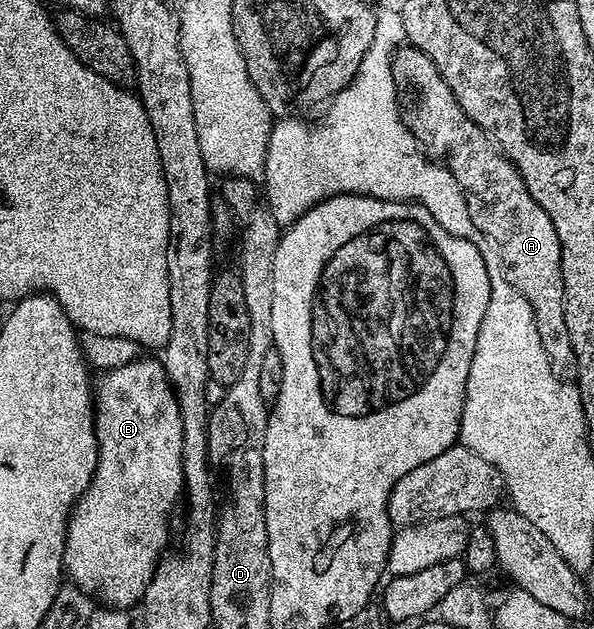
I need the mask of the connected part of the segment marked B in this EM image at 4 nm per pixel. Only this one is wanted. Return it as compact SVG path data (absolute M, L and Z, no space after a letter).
M139 357L133 359L128 365L120 365L120 369L101 372L93 384L92 398L94 401L94 433L98 442L98 460L96 461L94 475L89 479L88 489L74 504L74 510L70 513L70 520L66 522L66 544L62 554L62 565L65 578L73 586L79 587L81 591L85 591L87 595L97 600L99 604L109 608L130 609L133 603L135 606L142 602L142 594L146 591L148 581L154 576L154 570L158 567L158 560L167 550L166 542L170 539L170 514L173 513L174 506L177 503L181 504L184 499L186 482L182 476L180 409L178 408L178 398L174 395L174 388L170 386L166 371L157 358L145 359L145 357Z

